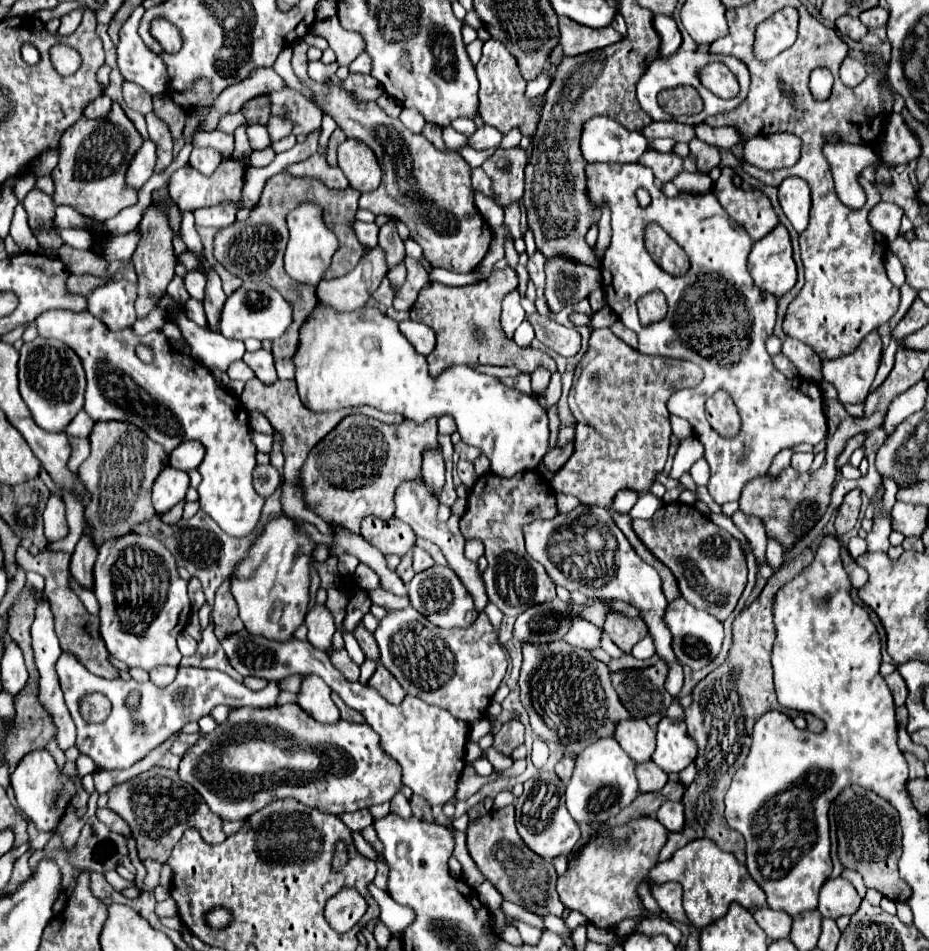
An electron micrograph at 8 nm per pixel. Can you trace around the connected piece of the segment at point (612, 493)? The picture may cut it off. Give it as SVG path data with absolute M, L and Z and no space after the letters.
M609 328L593 330L589 348L575 370L573 378L575 390L571 388L569 394L569 408L577 418L575 452L567 460L567 464L549 478L553 492L571 494L579 498L583 506L601 506L601 508L609 508L619 490L635 490L637 494L649 492L649 488L657 480L657 474L663 472L663 464L667 462L669 436L671 436L667 400L677 390L697 386L701 378L703 370L689 360L647 356L641 354L639 350L629 348Z

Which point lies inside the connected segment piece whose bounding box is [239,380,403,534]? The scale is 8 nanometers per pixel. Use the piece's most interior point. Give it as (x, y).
(301, 429)

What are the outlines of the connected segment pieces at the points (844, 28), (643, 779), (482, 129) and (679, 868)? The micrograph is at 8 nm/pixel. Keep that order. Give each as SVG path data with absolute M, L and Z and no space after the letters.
M841 16L835 20L835 26L841 34L849 36L851 40L859 40L867 34L867 28L865 24L859 20L859 18L851 18L851 16Z
M651 760L649 762L643 762L643 764L637 764L635 774L637 774L637 780L639 780L639 790L641 792L657 792L657 790L661 790L667 784L667 778L669 778Z
M479 126L475 134L469 138L469 146L475 150L487 150L487 148L499 148L503 134L491 126Z
M693 840L679 848L669 860L659 862L649 872L651 882L663 884L663 882L679 882L683 886L683 908L689 918L689 922L695 928L705 928L711 922L719 920L731 902L737 902L745 906L747 910L755 910L767 904L765 892L751 880L747 868L731 856L731 852L723 852L713 840Z

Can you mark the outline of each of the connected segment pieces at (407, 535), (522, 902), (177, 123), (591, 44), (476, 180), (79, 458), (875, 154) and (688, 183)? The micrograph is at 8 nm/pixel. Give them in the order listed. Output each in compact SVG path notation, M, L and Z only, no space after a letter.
M377 516L363 518L361 536L369 544L379 548L385 556L387 554L403 556L415 544L415 532L395 518L391 520L379 520Z
M513 806L491 810L489 814L471 820L467 828L467 848L475 866L499 890L499 894L505 900L515 902L537 916L547 916L547 914L559 918L563 916L565 908L559 900L559 894L555 892L557 872L549 860L531 852L527 844L521 840L515 828Z
M159 94L155 96L155 114L159 118L163 118L169 128L171 128L171 134L173 138L179 138L181 136L181 130L185 126L185 118L187 118L187 112L183 112L167 94Z
M559 16L559 28L561 28L561 46L565 56L577 56L583 52L605 48L621 40L621 34L613 30L613 26L595 30L595 28L575 24L565 16Z
M473 168L471 180L473 180L473 190L485 194L485 196L491 198L491 200L497 200L495 192L491 192L491 178L483 172L483 168Z
M69 438L69 442L71 442L71 448L73 448L69 468L71 468L71 472L77 472L79 464L89 456L89 440L87 438Z
M825 144L823 154L831 166L839 200L847 208L863 208L866 194L857 176L865 166L879 162L879 148L871 144Z
M681 172L679 176L673 178L673 184L679 188L679 192L689 192L689 194L707 194L711 192L711 178L707 174L691 174L691 172Z

